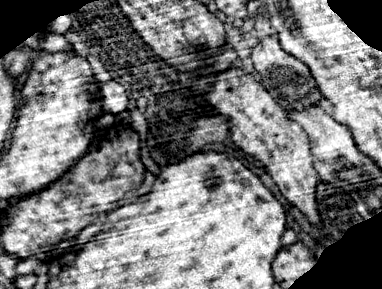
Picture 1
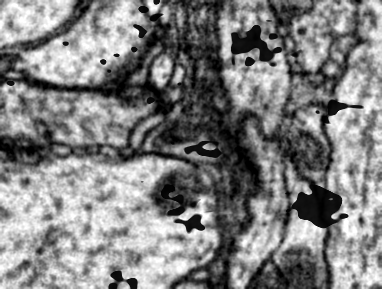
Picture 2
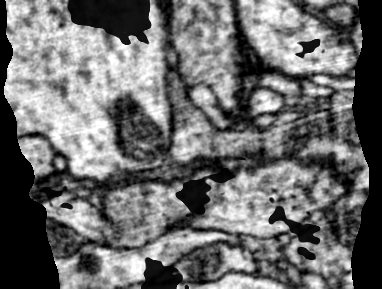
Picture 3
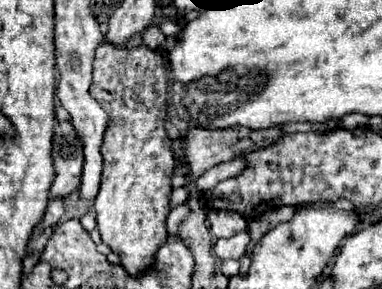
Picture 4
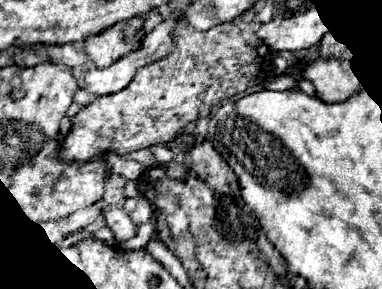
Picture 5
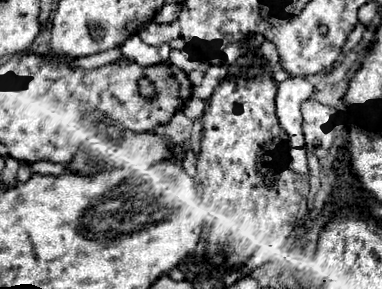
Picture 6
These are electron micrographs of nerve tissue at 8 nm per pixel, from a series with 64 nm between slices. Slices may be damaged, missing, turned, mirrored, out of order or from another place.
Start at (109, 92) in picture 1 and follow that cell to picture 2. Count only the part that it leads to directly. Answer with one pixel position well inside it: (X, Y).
(163, 67)

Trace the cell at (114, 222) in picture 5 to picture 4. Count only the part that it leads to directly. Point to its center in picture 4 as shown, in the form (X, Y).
(232, 248)

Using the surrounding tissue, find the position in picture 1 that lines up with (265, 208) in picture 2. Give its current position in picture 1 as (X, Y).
(284, 150)

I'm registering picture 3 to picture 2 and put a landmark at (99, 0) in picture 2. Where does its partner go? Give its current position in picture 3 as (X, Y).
(332, 36)

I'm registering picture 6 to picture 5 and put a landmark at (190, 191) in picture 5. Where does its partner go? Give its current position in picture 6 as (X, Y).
(147, 113)

